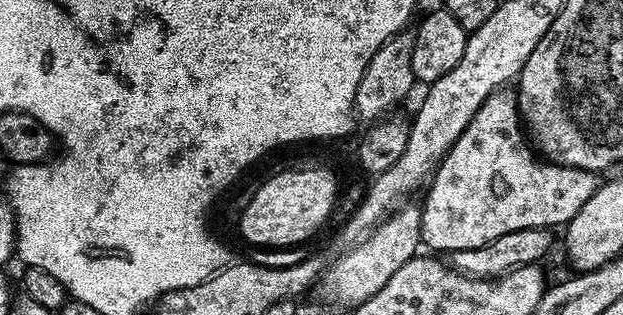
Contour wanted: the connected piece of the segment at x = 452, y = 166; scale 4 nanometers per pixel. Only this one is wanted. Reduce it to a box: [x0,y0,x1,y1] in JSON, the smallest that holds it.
[421,88,601,252]

